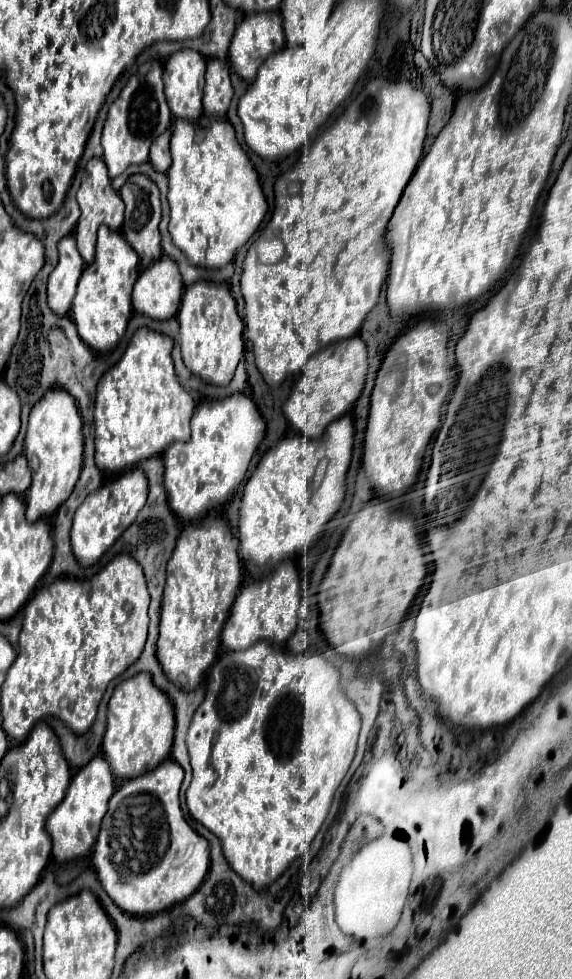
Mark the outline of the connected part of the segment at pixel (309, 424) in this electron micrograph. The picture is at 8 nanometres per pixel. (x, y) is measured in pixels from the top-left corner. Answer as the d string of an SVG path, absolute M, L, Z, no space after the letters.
M357 335L351 339L331 343L325 349L311 355L307 365L303 367L301 379L297 381L293 393L283 405L283 413L287 421L293 423L311 439L317 439L319 435L323 435L325 427L337 417L345 415L359 399L365 385L367 367L369 367L367 347L365 347L365 341Z

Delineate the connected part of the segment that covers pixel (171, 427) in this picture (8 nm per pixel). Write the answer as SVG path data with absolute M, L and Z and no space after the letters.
M145 327L137 329L121 361L101 377L97 385L97 399L95 399L95 463L101 471L117 473L117 475L125 473L135 463L161 455L171 443L191 439L189 421L195 403L193 397L181 387L175 375L171 349L173 349L171 337Z

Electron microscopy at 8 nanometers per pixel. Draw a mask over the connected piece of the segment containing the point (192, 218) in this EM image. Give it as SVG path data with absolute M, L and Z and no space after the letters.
M207 115L195 123L175 121L171 157L173 163L167 179L173 245L187 255L191 265L221 269L235 259L237 249L251 239L267 213L267 199L261 191L257 171L237 143L231 123Z

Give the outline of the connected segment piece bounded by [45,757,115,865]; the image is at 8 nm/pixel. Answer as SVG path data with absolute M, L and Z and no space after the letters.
M93 757L85 767L79 769L79 773L75 775L75 779L67 789L65 799L55 807L55 811L47 817L45 823L45 829L51 837L51 855L57 865L67 865L91 853L91 847L99 833L101 819L107 813L107 803L113 793L115 793L115 779L103 757Z

